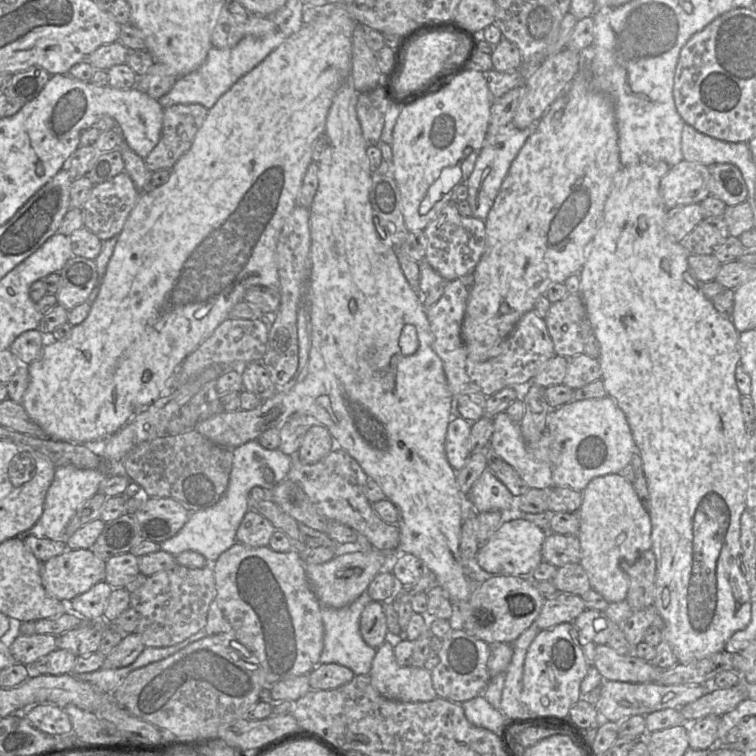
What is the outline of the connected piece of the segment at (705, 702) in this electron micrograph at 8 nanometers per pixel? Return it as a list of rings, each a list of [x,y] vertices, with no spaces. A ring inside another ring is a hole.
[[[744,681],[731,688],[712,687],[711,691],[680,708],[684,723],[692,723],[708,715],[722,716],[748,699]]]

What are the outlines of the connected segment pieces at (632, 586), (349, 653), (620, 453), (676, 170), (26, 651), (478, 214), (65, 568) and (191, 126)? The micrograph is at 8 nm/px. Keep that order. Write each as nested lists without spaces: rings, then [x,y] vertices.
[[[642,552],[627,568],[629,586],[625,600],[633,611],[653,604],[655,595],[656,558],[654,552]]]
[[[367,592],[360,595],[351,604],[342,608],[322,606],[322,622],[324,626],[324,645],[319,664],[335,663],[345,666],[358,675],[369,675],[377,649],[370,647],[360,633],[360,618],[363,610],[371,602]]]
[[[608,395],[570,401],[551,409],[546,417],[546,429],[551,436],[550,464],[556,486],[583,491],[591,479],[617,474],[638,453],[624,412]]]
[[[682,159],[660,181],[660,195],[667,209],[701,203],[710,195],[709,167]]]
[[[51,634],[19,635],[9,650],[16,663],[27,665],[57,649],[56,640]]]
[[[507,124],[501,127],[496,134],[488,135],[467,180],[467,202],[471,209],[471,216],[481,220],[487,218],[513,160],[534,131],[535,125],[518,129],[512,124]]]
[[[67,549],[42,563],[42,584],[49,596],[71,601],[104,581],[105,567],[106,561],[90,549]]]
[[[175,104],[165,108],[160,140],[144,158],[147,169],[150,172],[171,169],[191,147],[207,113],[208,109],[201,104]]]

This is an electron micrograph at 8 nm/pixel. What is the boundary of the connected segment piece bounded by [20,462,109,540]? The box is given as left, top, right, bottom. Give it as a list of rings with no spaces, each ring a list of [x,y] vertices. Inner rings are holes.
[[[109,463],[103,469],[79,469],[72,465],[58,467],[50,484],[44,500],[43,512],[38,521],[24,533],[20,534],[23,539],[26,536],[47,538],[52,540],[65,540],[65,530],[70,519],[77,510],[98,491],[100,484],[109,475],[107,469]]]

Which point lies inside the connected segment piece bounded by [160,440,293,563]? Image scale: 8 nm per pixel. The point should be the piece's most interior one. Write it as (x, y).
(210, 532)

